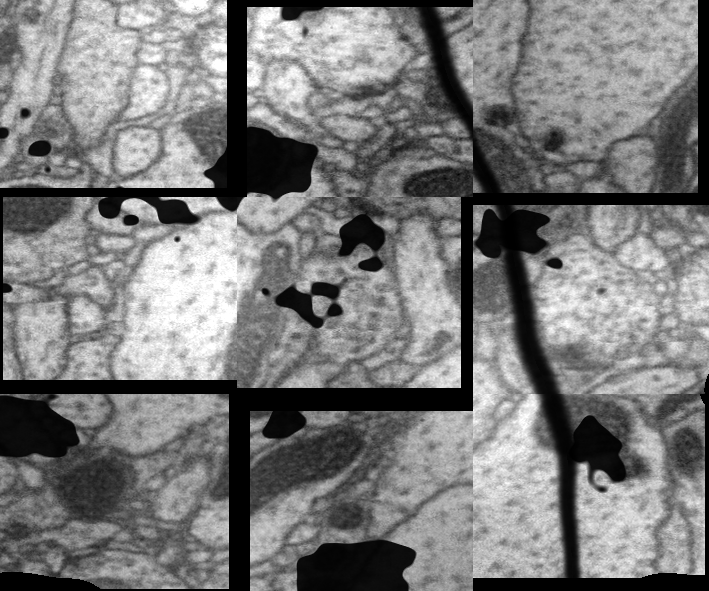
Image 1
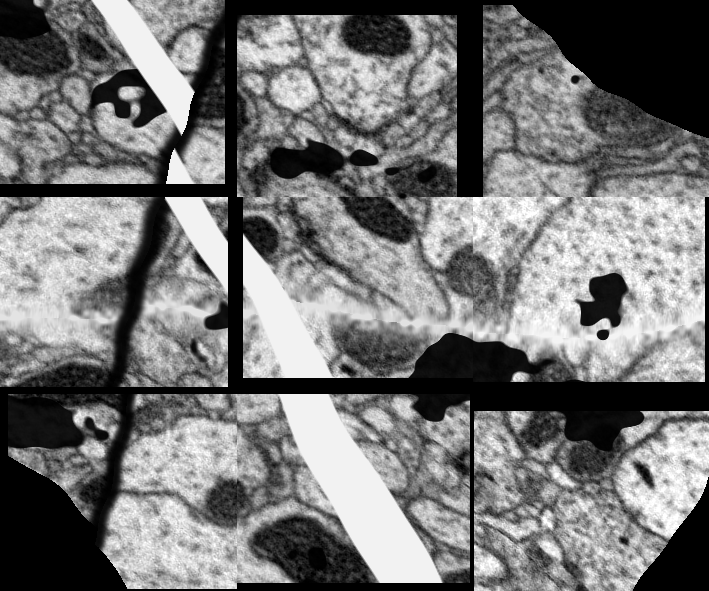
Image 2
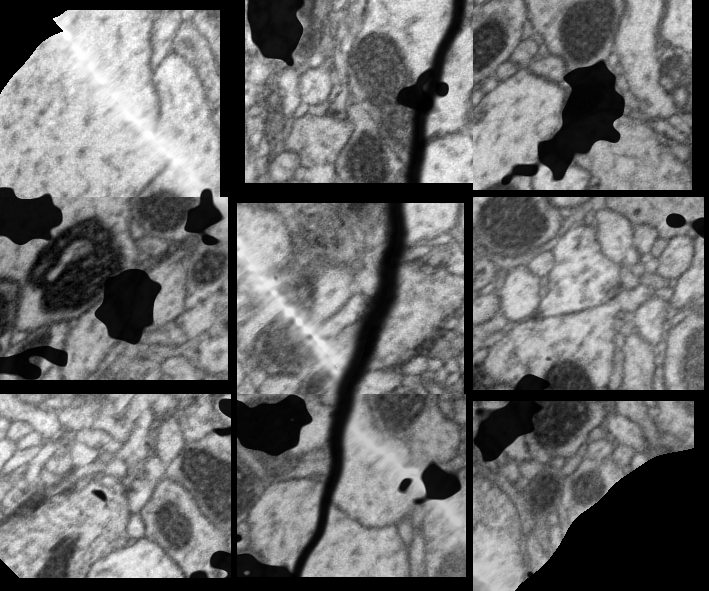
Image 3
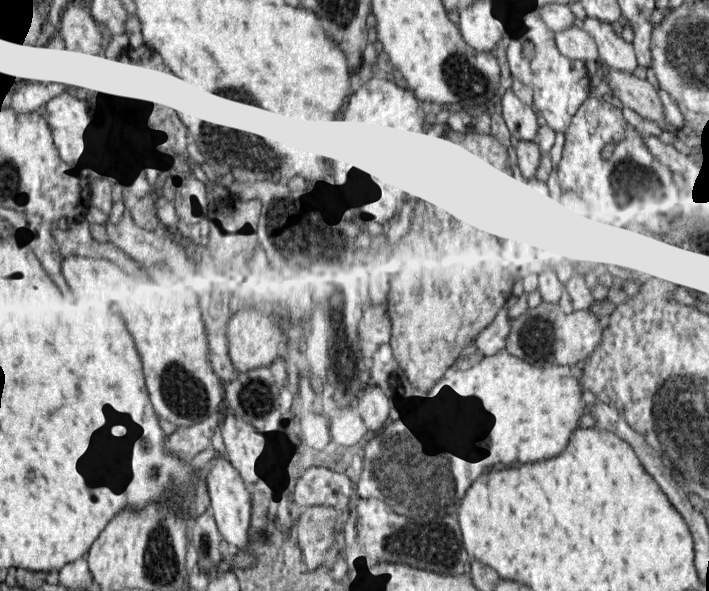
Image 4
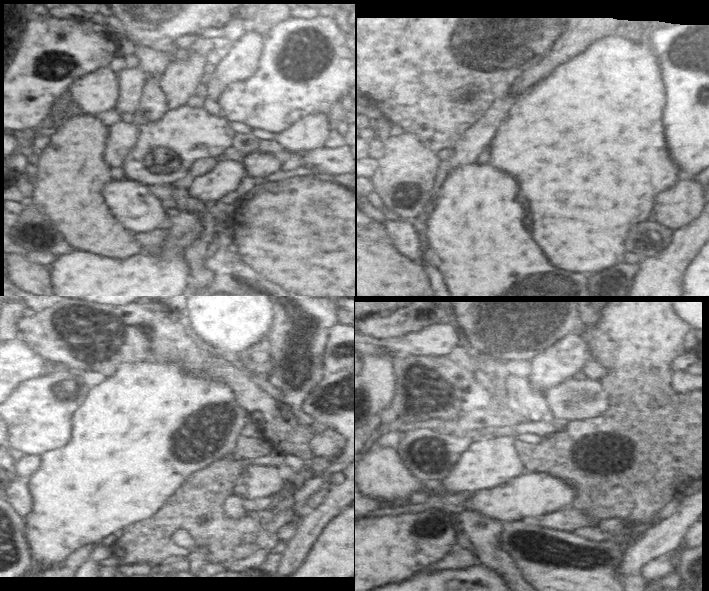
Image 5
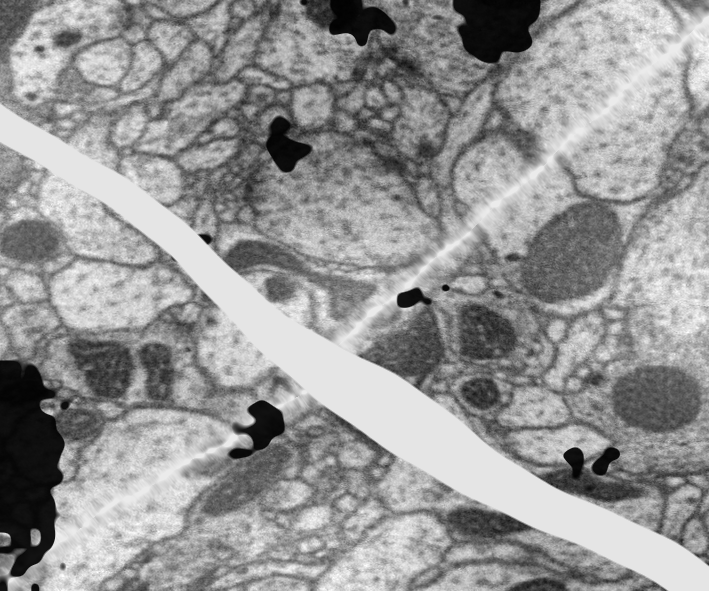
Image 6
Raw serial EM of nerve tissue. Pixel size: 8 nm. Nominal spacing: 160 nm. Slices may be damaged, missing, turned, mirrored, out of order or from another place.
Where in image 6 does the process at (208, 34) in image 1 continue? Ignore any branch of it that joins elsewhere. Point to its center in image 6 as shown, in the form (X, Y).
(201, 106)

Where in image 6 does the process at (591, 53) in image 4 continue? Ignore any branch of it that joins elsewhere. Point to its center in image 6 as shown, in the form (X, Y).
(173, 38)

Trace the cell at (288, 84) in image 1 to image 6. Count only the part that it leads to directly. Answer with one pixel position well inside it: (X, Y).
(216, 153)

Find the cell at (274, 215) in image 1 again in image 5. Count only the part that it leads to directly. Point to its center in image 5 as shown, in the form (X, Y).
(230, 314)

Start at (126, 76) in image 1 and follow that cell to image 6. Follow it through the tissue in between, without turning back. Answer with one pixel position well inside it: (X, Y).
(70, 194)

